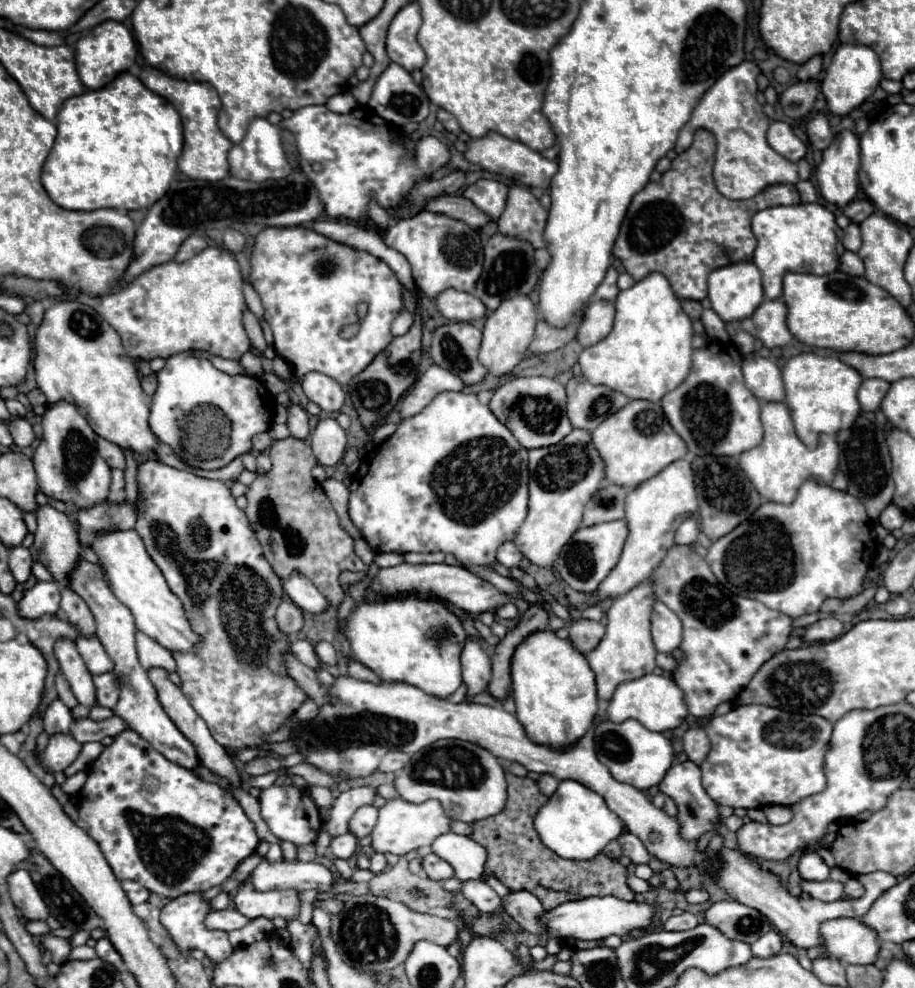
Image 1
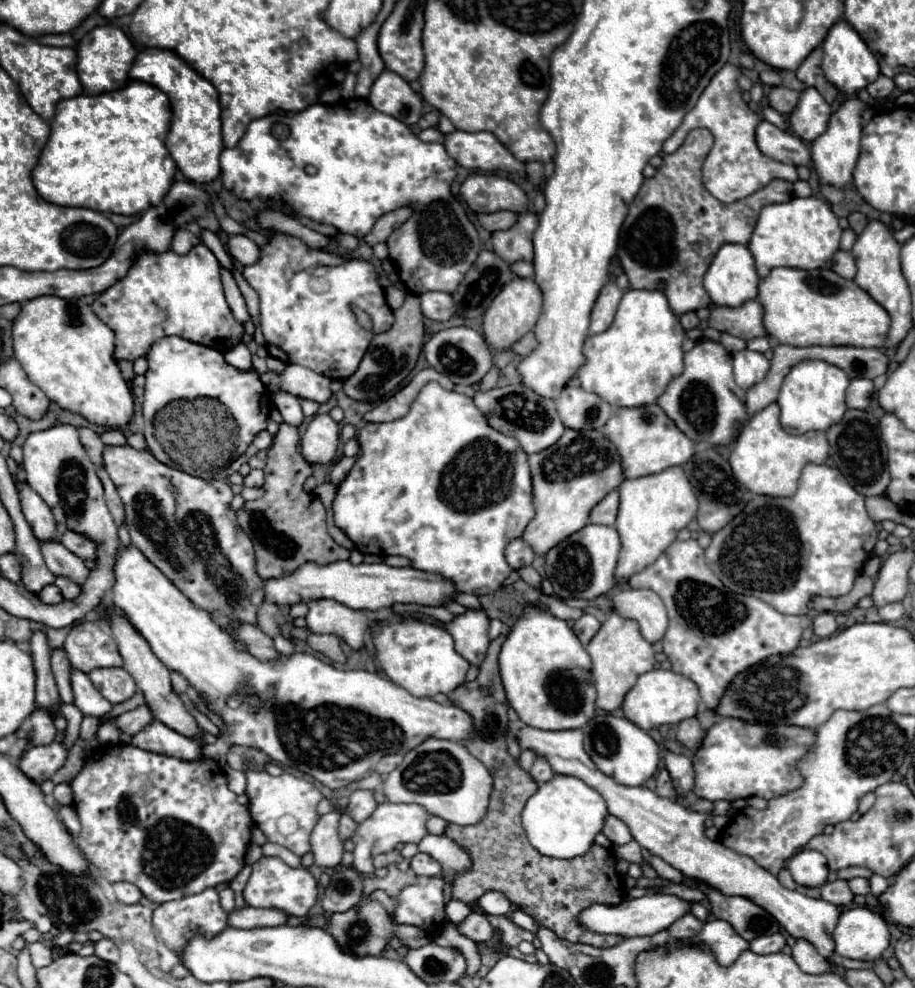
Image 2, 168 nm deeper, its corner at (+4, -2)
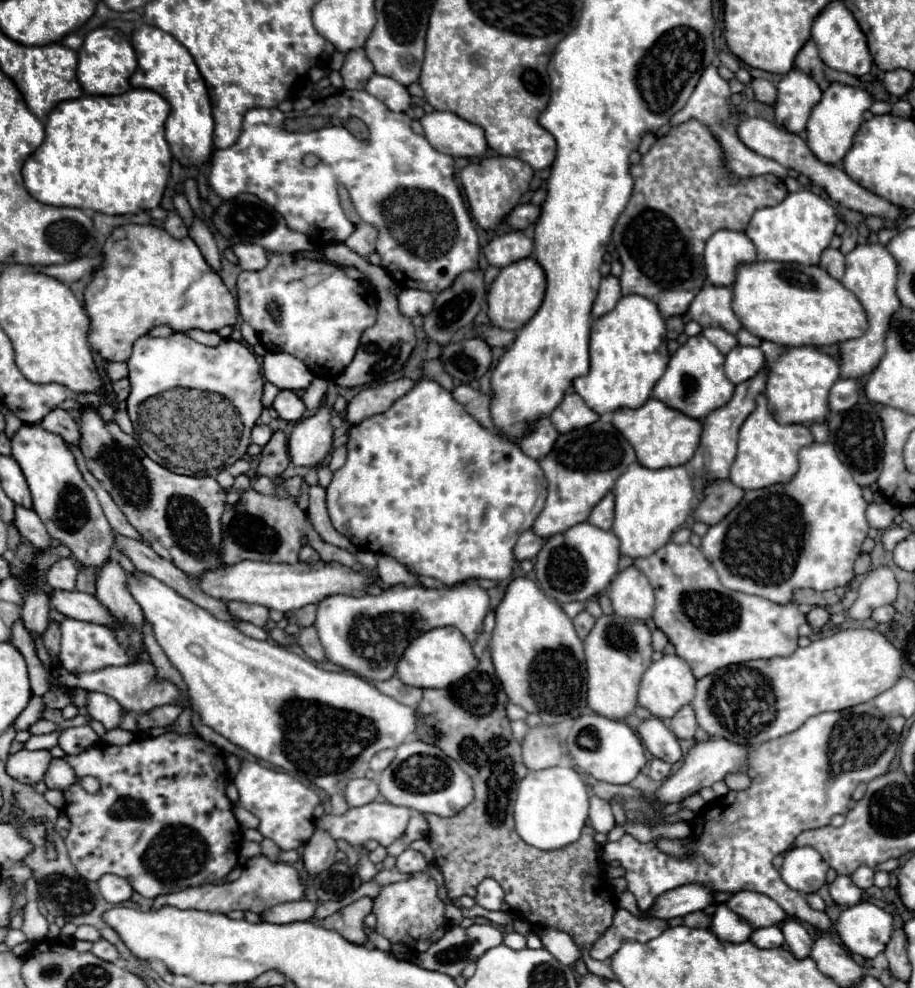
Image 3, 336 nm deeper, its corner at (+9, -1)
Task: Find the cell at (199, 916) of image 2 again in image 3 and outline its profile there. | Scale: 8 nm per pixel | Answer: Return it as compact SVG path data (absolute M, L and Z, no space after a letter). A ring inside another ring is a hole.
M255 856L249 858L243 874L235 882L221 882L221 884L203 884L197 888L185 888L171 894L161 894L155 898L153 908L161 906L175 906L175 908L195 908L195 910L207 910L207 912L231 912L231 910L251 910L255 914L261 914L277 904L293 902L303 898L303 884L299 880L297 870L291 864L285 862L271 862L267 856Z

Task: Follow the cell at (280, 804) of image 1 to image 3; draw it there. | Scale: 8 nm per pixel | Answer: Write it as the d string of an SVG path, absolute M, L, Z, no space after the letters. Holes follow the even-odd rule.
M243 762L235 776L235 786L239 790L239 804L261 820L259 832L273 840L281 850L299 848L309 840L315 830L313 810L319 804L319 796L307 784L285 772L265 768L257 762Z

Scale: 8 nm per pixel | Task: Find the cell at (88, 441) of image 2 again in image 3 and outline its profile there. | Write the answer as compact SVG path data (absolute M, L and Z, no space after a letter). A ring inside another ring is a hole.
M55 408L51 410L39 424L41 428L49 430L49 432L57 432L65 442L69 444L79 444L79 428L77 428L77 422L69 416L67 410L63 408Z

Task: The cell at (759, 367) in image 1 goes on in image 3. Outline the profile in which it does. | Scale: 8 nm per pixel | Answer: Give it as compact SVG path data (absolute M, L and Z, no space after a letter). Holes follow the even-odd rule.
M735 346L725 358L725 374L733 384L753 378L765 364L765 356L753 346Z

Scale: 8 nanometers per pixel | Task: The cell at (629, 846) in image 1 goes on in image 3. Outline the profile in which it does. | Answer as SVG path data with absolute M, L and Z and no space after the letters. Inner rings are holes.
M591 794L591 798L589 798L589 822L597 832L607 834L615 826L615 818L613 818L609 802Z

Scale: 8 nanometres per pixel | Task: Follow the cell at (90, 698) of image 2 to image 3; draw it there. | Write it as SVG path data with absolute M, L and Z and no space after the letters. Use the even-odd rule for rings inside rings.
M99 692L89 694L87 710L89 710L91 718L99 720L107 730L119 728L121 718L123 718L123 708L113 698L109 698L105 694L99 694Z

